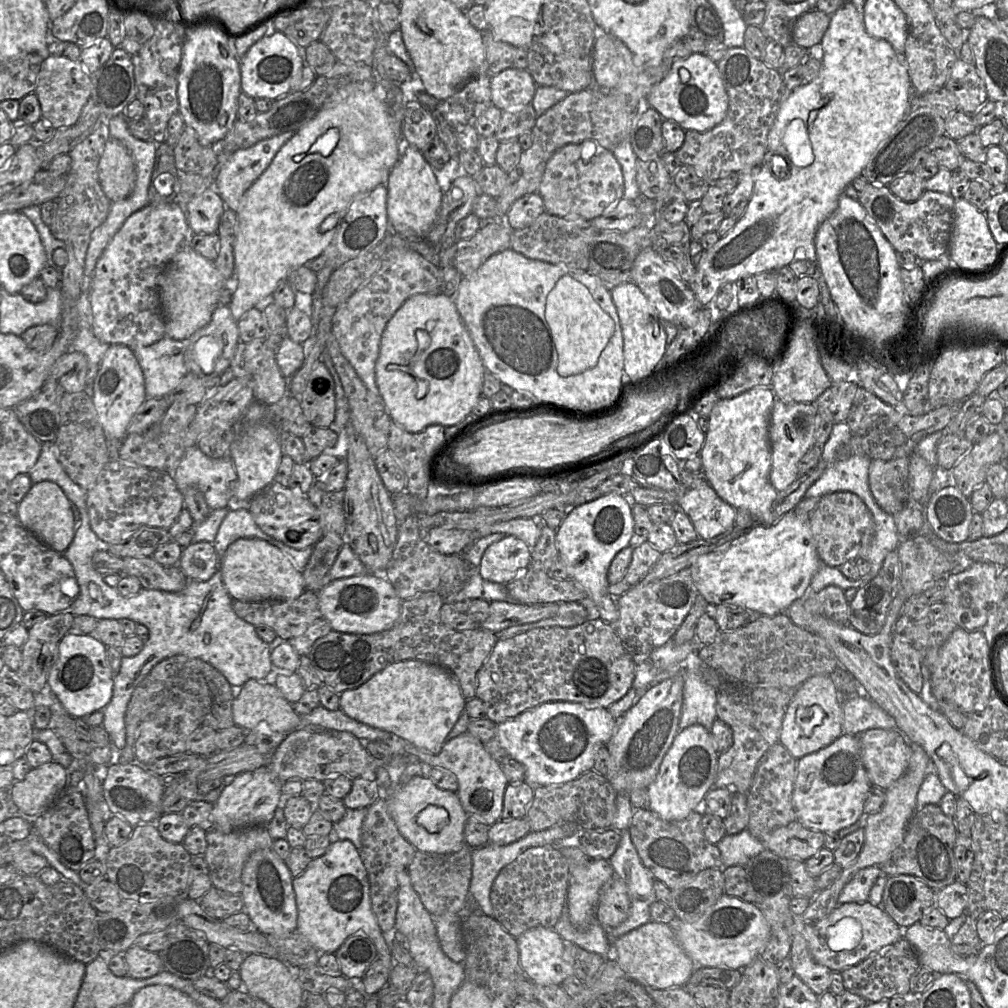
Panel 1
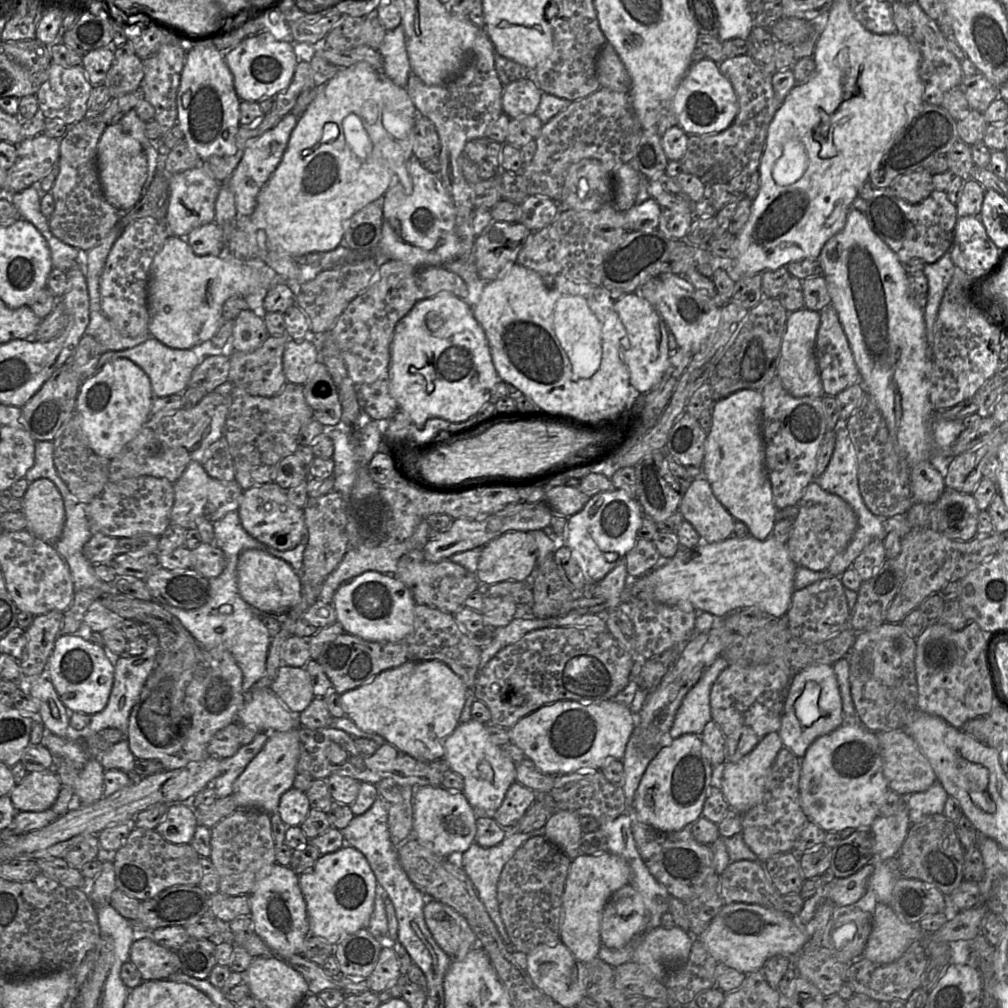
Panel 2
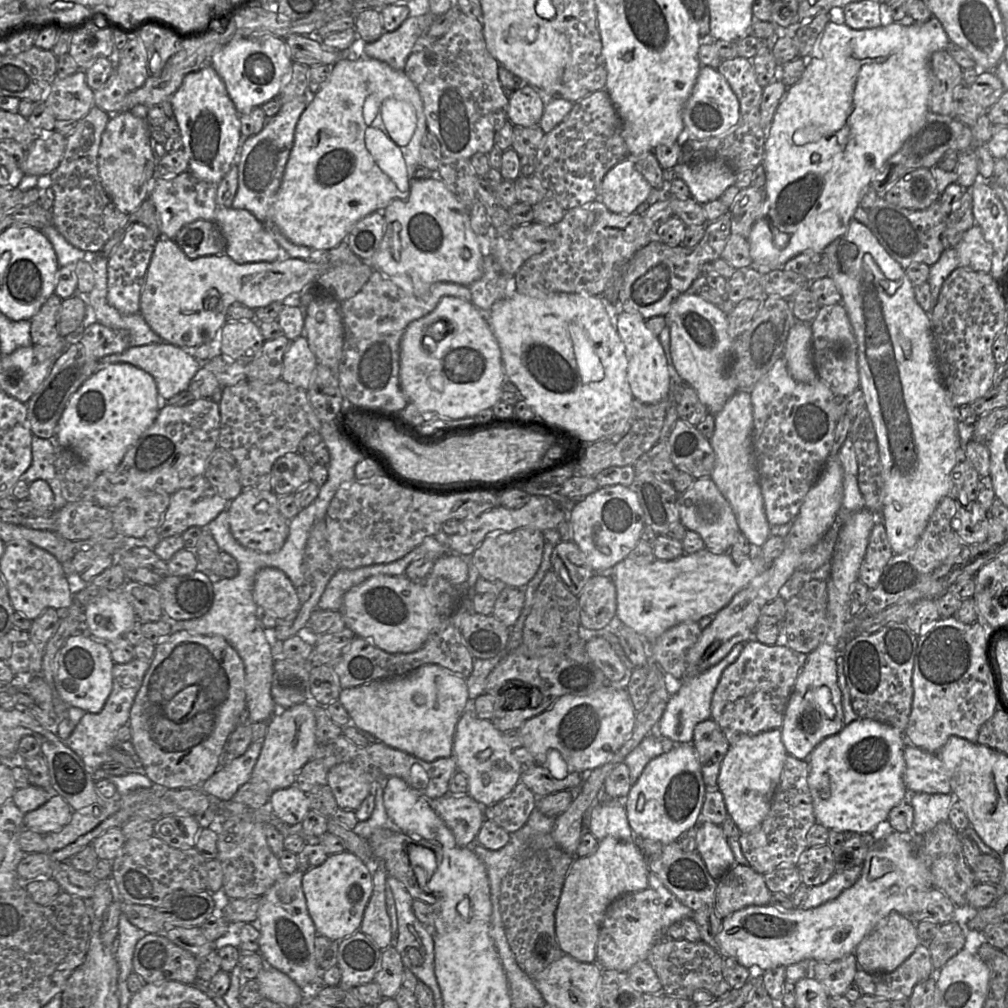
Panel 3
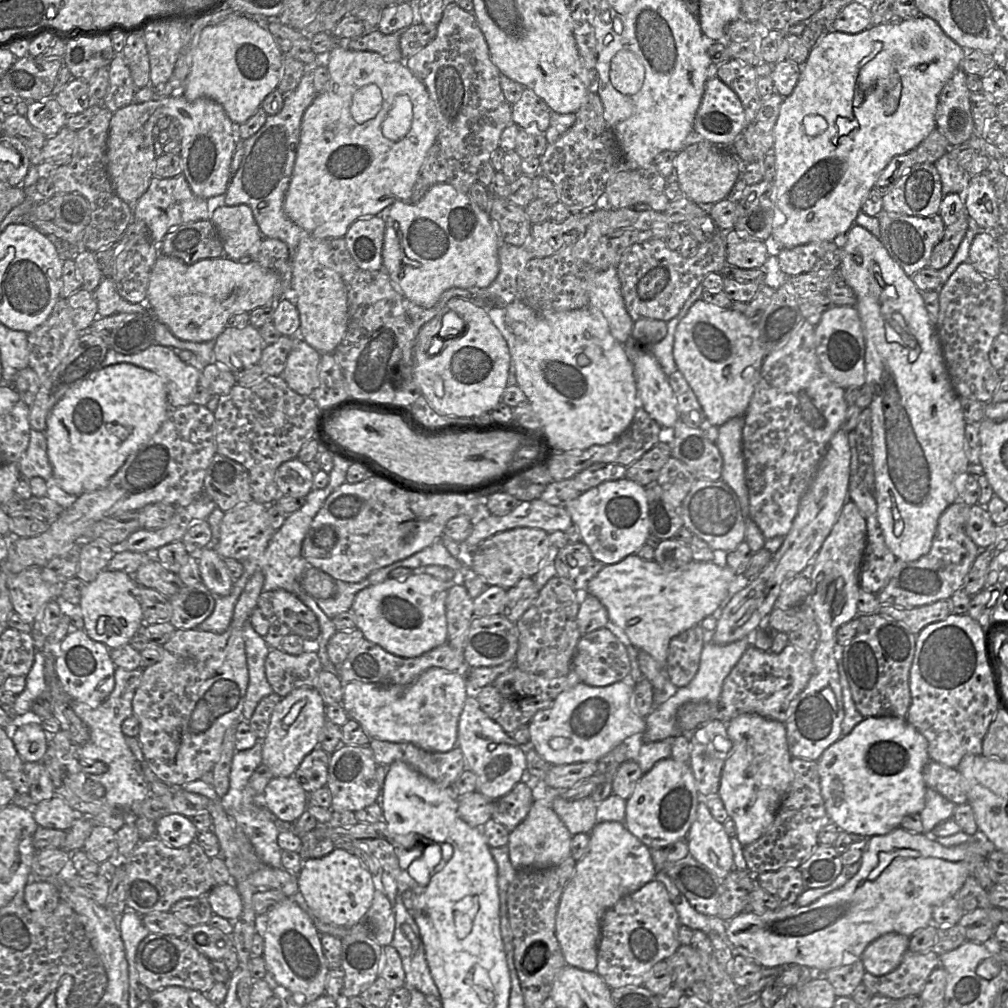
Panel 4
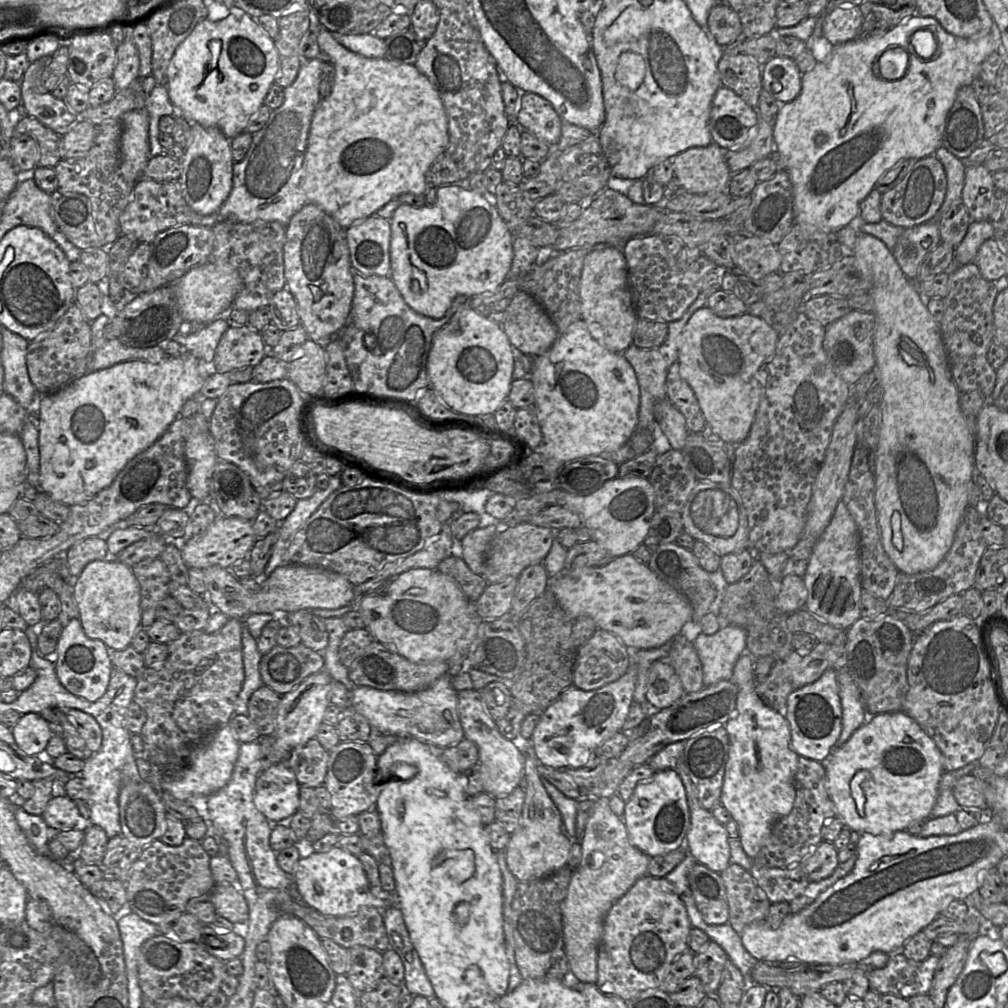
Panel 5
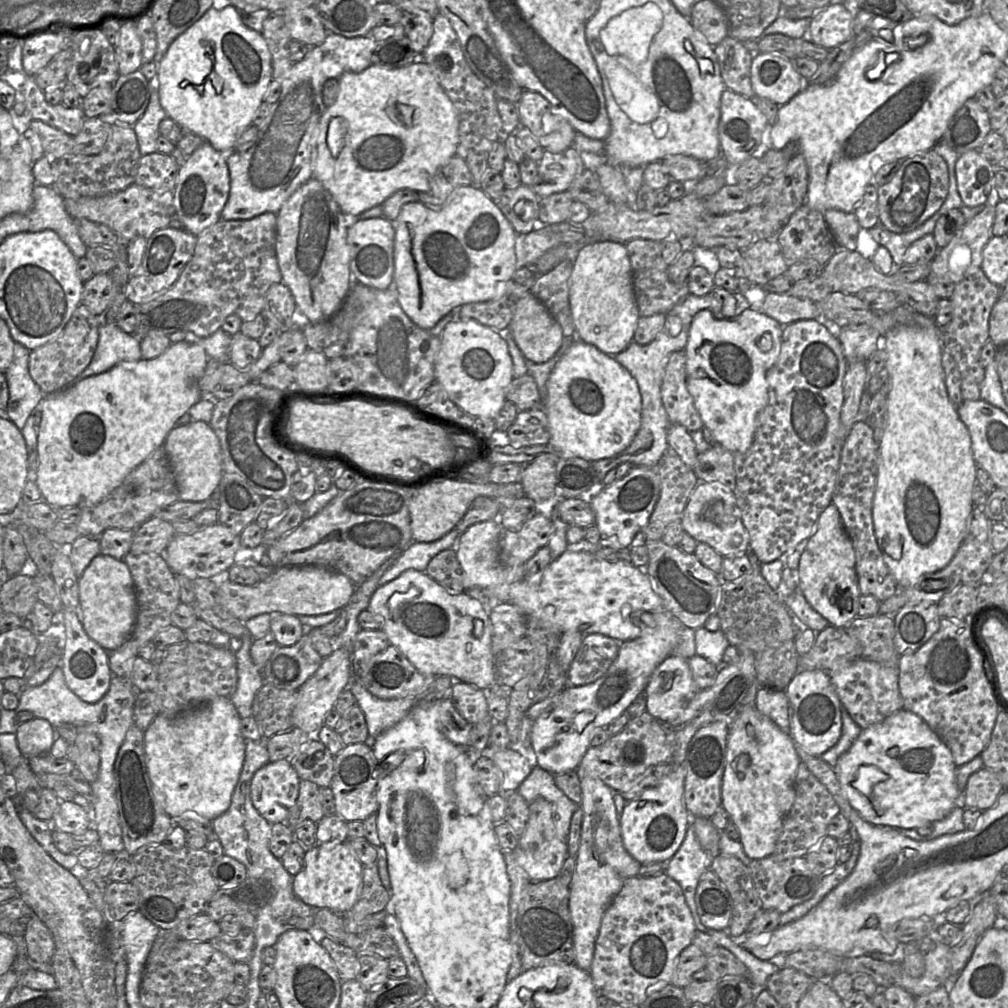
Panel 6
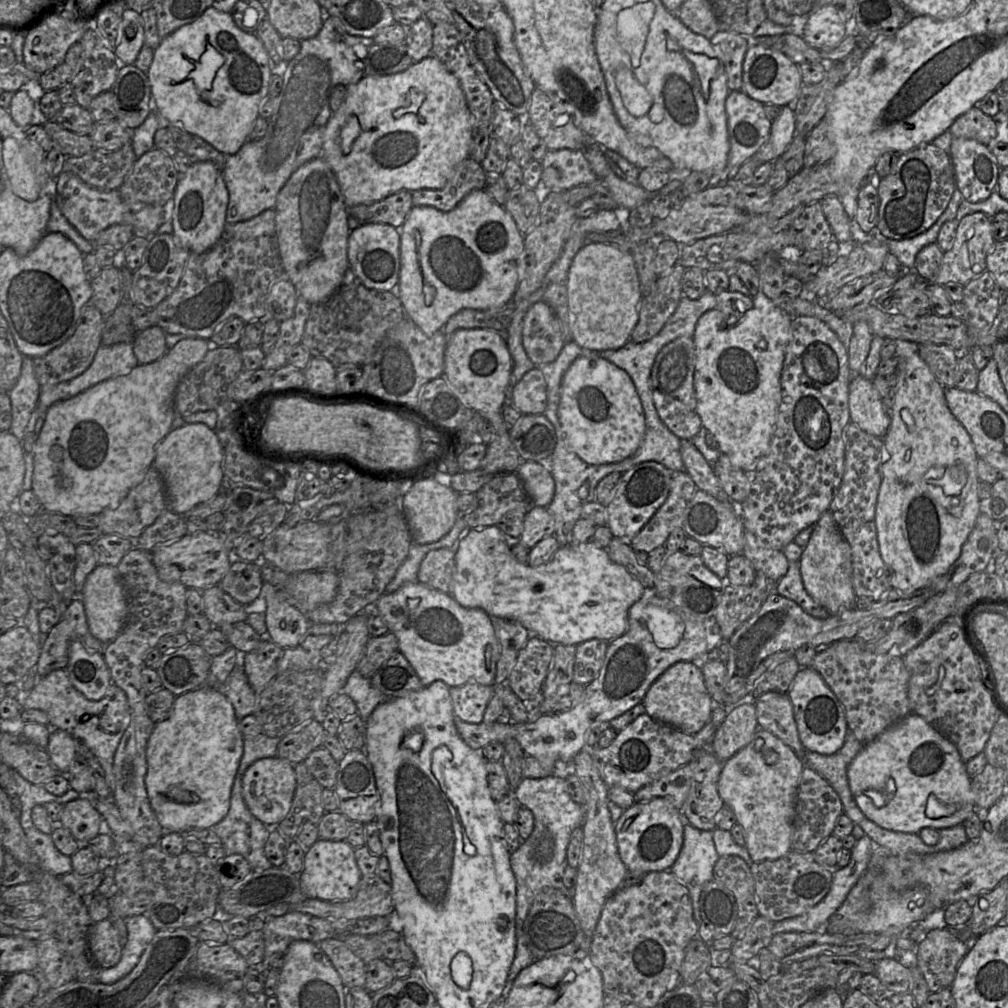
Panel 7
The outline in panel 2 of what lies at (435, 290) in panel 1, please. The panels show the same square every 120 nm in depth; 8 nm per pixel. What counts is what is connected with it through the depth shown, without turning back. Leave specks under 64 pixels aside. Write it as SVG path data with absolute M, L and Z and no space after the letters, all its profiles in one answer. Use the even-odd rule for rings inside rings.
M389 260L380 266L377 277L372 284L348 304L332 326L330 334L342 354L359 405L371 419L385 422L398 409L398 404L389 391L390 346L397 322L418 301L431 298L440 292L450 292L465 300L468 288L461 277L446 270L443 266L416 267L401 261Z

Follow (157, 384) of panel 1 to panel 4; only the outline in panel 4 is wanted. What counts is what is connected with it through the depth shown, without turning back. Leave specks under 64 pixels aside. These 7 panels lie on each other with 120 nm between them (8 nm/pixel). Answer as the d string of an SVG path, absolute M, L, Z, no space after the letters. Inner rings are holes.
M154 343L147 349L132 355L109 349L101 367L117 363L131 363L159 375L166 385L171 408L191 404L199 387L201 372L183 362L170 347Z

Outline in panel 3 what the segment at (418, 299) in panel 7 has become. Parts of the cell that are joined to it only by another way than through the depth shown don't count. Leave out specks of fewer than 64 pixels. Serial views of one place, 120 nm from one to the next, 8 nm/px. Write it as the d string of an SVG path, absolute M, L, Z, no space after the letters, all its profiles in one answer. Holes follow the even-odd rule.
M439 177L429 179L411 180L410 194L407 199L394 199L385 210L385 233L380 247L375 255L365 264L372 269L377 269L385 276L408 276L413 294L417 297L428 295L431 286L437 282L452 282L469 286L483 275L483 235L477 235L470 225L470 209L463 206L454 194L446 187ZM394 221L399 221L401 231L399 233L400 250L393 251L393 226Z

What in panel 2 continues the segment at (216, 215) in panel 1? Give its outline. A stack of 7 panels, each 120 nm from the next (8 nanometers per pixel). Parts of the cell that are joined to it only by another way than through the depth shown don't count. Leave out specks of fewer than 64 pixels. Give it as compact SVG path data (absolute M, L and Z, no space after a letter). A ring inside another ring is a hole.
M204 164L203 166L171 175L166 221L173 236L186 238L194 228L215 222L215 204L220 187L221 184L206 170Z

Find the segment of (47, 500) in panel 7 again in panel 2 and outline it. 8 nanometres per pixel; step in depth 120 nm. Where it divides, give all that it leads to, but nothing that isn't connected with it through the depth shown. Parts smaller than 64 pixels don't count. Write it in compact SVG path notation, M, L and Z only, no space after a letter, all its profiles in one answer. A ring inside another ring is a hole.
M127 358L104 365L80 385L76 398L76 418L93 451L109 460L116 457L150 419L155 400L150 378L144 370Z

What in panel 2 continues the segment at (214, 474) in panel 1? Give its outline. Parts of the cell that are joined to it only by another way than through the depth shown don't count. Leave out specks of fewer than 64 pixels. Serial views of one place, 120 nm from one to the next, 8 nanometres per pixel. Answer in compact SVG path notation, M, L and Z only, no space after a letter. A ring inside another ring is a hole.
M192 461L174 485L174 503L170 514L170 523L179 525L186 530L195 529L198 518L204 518L210 522L220 520L226 513L237 511L242 488L236 480L219 481L210 477L202 463Z

